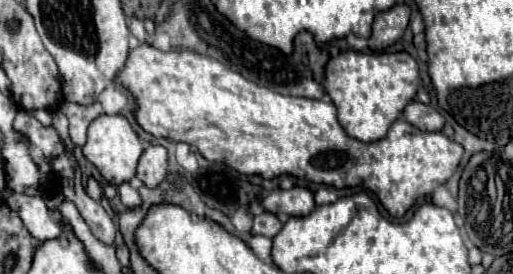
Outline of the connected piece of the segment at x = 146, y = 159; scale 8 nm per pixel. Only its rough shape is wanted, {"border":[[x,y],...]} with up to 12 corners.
{"border":[[150,145],[136,177],[156,189],[168,169],[166,149]]}

